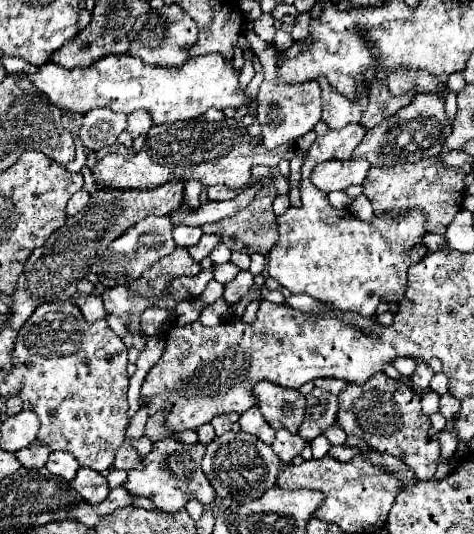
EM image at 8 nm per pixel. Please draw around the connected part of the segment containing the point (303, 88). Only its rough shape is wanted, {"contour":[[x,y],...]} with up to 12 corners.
{"contour":[[242,35],[264,71],[257,118],[263,146],[299,140],[321,120],[315,80],[278,84],[276,50]]}

